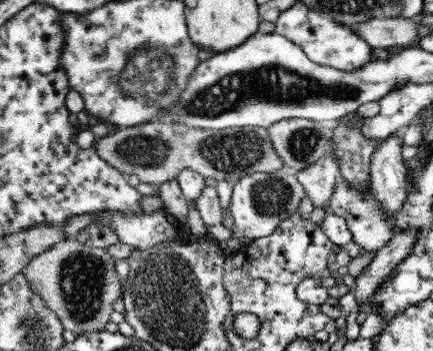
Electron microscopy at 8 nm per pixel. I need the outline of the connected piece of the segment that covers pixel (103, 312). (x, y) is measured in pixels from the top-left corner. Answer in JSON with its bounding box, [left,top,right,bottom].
[22,241,121,335]

